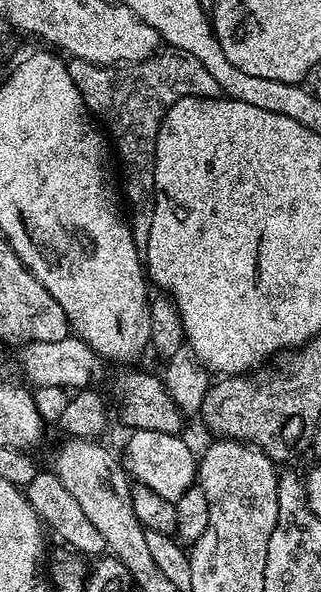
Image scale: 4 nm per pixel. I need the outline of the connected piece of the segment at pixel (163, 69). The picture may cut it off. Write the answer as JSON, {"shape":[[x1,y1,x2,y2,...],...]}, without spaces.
{"shape":[[156,54,126,66,100,66,74,58,66,61,69,78,81,94,87,111,97,117,113,145,117,164,123,167,121,196,131,203,129,223,136,245,146,245,155,209,155,139,167,108,183,96,220,95,213,74,199,60,183,54]]}

